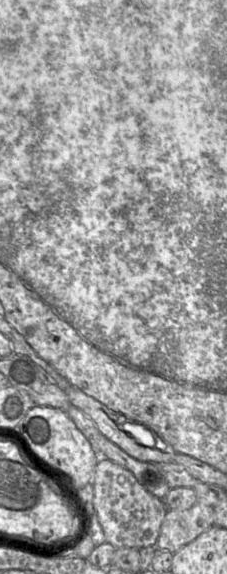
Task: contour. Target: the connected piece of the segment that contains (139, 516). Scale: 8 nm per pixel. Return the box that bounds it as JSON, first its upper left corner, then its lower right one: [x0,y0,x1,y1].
[92,458,168,549]

